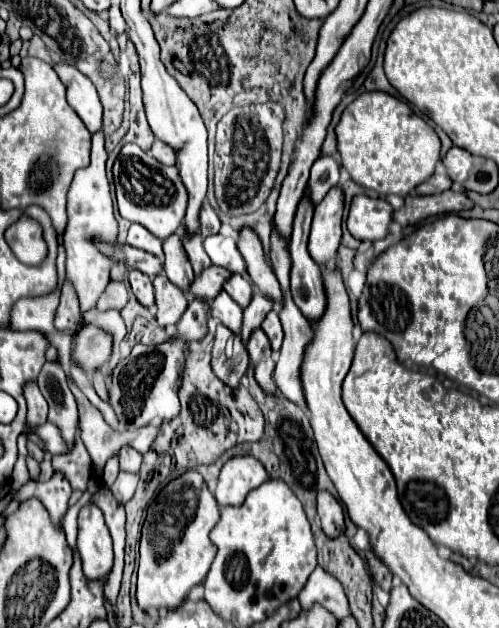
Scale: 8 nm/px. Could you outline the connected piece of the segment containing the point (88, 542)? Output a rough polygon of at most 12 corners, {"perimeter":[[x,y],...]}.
{"perimeter":[[96,506],[78,516],[84,576],[104,580],[114,564],[112,536]]}

